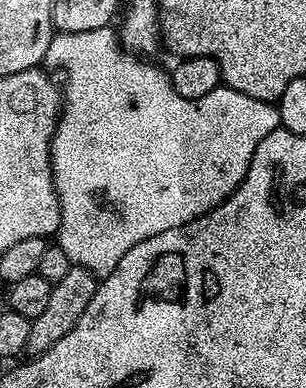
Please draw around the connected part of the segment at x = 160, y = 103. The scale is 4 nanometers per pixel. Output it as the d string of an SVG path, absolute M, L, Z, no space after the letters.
M109 25L81 33L57 31L51 45L47 45L44 66L50 72L58 71L65 78L61 114L57 117L57 128L49 146L53 184L57 190L61 210L61 220L55 243L56 246L63 249L63 253L67 253L72 266L87 269L98 277L111 274L115 265L119 265L119 261L123 261L123 253L127 253L127 249L139 245L139 241L147 241L147 237L155 237L155 233L163 233L166 229L175 229L175 225L195 221L195 217L199 217L225 202L227 196L243 181L259 141L263 141L263 137L267 137L267 133L281 127L281 118L273 103L259 101L255 97L247 97L247 93L239 93L224 85L211 89L211 93L206 93L203 97L194 99L179 97L179 93L175 93L175 89L171 85L168 74L164 70L161 72L148 58L126 51L119 42L118 34Z

